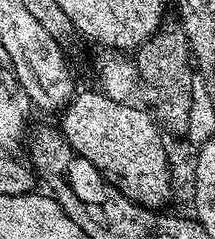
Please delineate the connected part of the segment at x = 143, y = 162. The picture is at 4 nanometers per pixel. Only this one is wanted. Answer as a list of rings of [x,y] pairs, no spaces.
[[[101,91],[93,92],[75,92],[67,101],[65,109],[61,110],[60,128],[64,139],[68,139],[77,156],[92,163],[92,167],[100,171],[103,179],[116,186],[128,199],[132,199],[137,205],[143,205],[145,209],[161,210],[165,206],[162,204],[170,197],[170,161],[166,158],[166,145],[162,142],[163,134],[159,126],[145,108],[137,109],[134,103],[117,101]]]

